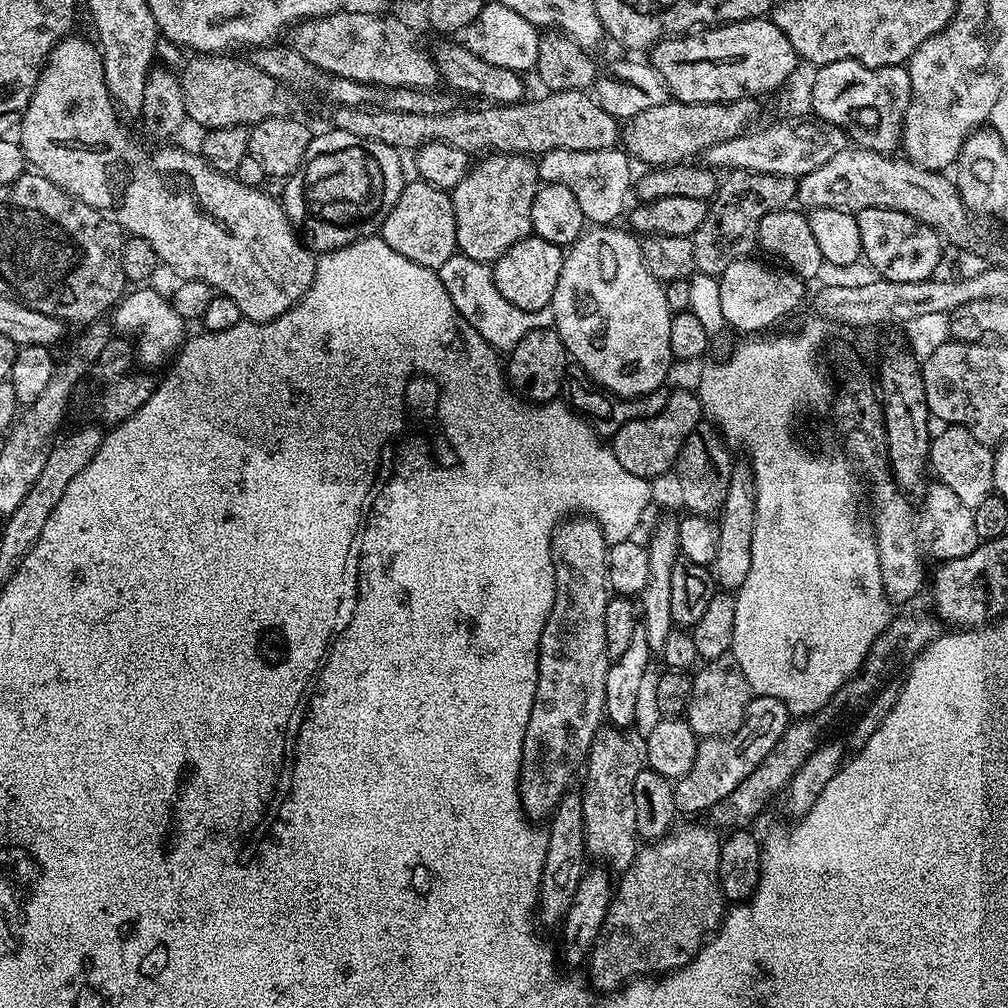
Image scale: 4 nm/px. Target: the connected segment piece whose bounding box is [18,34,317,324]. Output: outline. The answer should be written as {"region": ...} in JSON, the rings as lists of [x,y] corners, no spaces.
{"region":[[[69,34],[65,36],[53,48],[52,53],[46,57],[46,63],[40,72],[40,81],[36,83],[34,94],[30,98],[27,108],[24,109],[24,115],[20,117],[18,143],[24,152],[25,161],[31,167],[33,164],[36,167],[33,169],[39,175],[45,176],[50,182],[54,182],[54,186],[66,190],[74,198],[86,202],[86,206],[94,206],[105,216],[110,217],[119,228],[124,229],[128,236],[146,238],[146,242],[150,242],[150,246],[154,246],[157,261],[163,267],[165,264],[176,275],[176,278],[206,282],[211,288],[215,288],[219,295],[234,298],[234,302],[238,302],[238,310],[243,319],[253,320],[255,324],[265,324],[282,314],[286,314],[286,310],[290,310],[295,306],[310,290],[316,273],[317,257],[294,231],[292,223],[289,222],[288,216],[284,213],[283,203],[277,197],[275,200],[274,197],[267,196],[259,187],[252,187],[242,183],[235,175],[214,170],[208,165],[203,155],[188,152],[184,147],[166,146],[166,148],[162,148],[160,146],[151,152],[142,146],[133,146],[132,140],[128,140],[128,136],[124,136],[124,132],[120,132],[120,128],[116,128],[116,120],[113,119],[116,105],[113,104],[112,95],[108,93],[108,87],[104,81],[104,64],[100,60],[99,47],[91,39],[89,39],[90,41],[83,40],[82,37],[76,35]]]}

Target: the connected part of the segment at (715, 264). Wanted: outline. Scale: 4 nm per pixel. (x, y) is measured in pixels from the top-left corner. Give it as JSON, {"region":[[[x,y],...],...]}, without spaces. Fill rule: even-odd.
{"region":[[[739,170],[729,171],[725,176],[728,177],[719,181],[716,195],[708,205],[706,218],[702,218],[702,226],[698,226],[690,238],[694,246],[696,272],[717,278],[726,266],[730,266],[730,262],[745,259],[751,253],[748,251],[757,247],[758,222],[774,210],[789,207],[798,196],[797,181],[790,176]]]}

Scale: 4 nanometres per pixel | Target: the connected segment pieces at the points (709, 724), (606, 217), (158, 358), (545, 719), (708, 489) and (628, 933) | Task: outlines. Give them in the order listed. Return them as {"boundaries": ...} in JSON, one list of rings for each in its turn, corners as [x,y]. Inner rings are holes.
{"boundaries":[[[[731,651],[701,663],[692,676],[692,693],[686,709],[688,725],[698,738],[733,736],[746,718],[746,706],[753,695],[750,682],[746,682],[746,674],[742,674],[742,666],[738,666],[738,658],[734,658]]],[[[615,148],[608,150],[550,150],[539,157],[537,168],[543,183],[565,185],[572,190],[578,206],[582,209],[585,221],[596,226],[608,226],[615,223],[620,214],[625,211],[624,204],[627,196],[630,196],[634,175],[630,170],[631,159],[623,149]]],[[[152,286],[137,287],[140,288],[137,292],[129,291],[115,305],[110,323],[121,337],[136,341],[136,358],[139,363],[141,361],[146,366],[158,366],[183,347],[186,340],[186,321],[178,314],[178,310],[174,310],[171,299],[165,293],[163,296],[148,287]]],[[[576,514],[565,519],[556,529],[552,539],[552,561],[551,566],[556,571],[556,601],[548,614],[548,621],[542,630],[540,639],[540,653],[538,654],[538,682],[536,683],[536,698],[532,702],[532,713],[530,722],[524,731],[524,749],[522,750],[522,762],[520,763],[520,804],[524,807],[524,815],[533,822],[544,822],[556,811],[560,799],[569,795],[572,779],[576,776],[576,771],[581,771],[582,765],[588,759],[588,751],[594,742],[596,733],[600,731],[605,723],[604,703],[606,702],[606,674],[608,673],[609,658],[604,647],[606,646],[606,606],[610,599],[610,589],[606,579],[608,574],[608,550],[609,541],[604,539],[600,524],[595,519],[584,514]]],[[[701,423],[683,444],[674,465],[674,477],[678,482],[680,498],[688,508],[686,510],[693,515],[711,517],[717,515],[725,504],[734,460],[731,460],[729,447],[719,431],[707,424]]],[[[680,822],[668,831],[666,835],[661,836],[659,840],[645,843],[643,847],[637,851],[634,862],[622,873],[618,883],[615,885],[612,893],[612,901],[608,907],[608,913],[600,927],[596,945],[592,947],[592,955],[590,957],[592,976],[590,975],[590,984],[595,991],[601,994],[615,992],[637,978],[652,978],[657,974],[678,972],[692,963],[692,959],[697,956],[698,950],[704,945],[705,940],[720,927],[726,911],[724,891],[720,889],[720,879],[718,878],[718,858],[720,857],[721,839],[721,833],[716,833],[708,824],[683,824],[683,822]]]]}

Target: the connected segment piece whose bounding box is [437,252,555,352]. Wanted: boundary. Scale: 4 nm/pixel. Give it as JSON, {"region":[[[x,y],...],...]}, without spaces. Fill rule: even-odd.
{"region":[[[459,252],[452,255],[437,268],[439,278],[446,287],[450,300],[457,307],[462,318],[481,334],[484,342],[498,352],[510,352],[526,336],[538,328],[552,328],[555,325],[554,312],[551,305],[540,311],[524,311],[512,302],[508,302],[493,280],[489,265],[467,258]]]}

